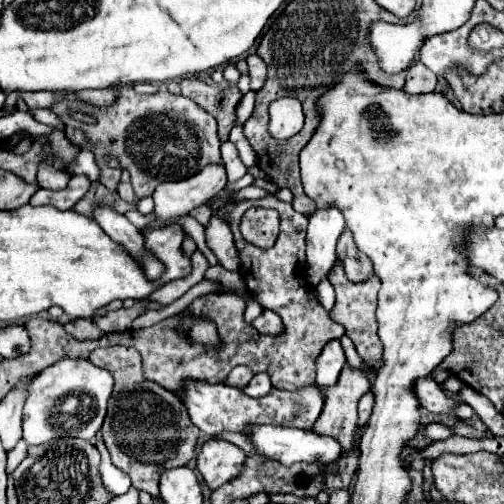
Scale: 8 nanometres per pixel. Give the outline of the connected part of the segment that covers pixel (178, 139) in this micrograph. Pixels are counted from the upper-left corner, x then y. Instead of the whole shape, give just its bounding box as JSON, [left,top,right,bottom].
[52,87,222,199]

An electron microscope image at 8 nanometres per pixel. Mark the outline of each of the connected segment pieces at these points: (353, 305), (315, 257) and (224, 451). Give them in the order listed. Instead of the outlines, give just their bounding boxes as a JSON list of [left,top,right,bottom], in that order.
[[328,259,383,371],[306,207,344,285],[196,439,246,489]]

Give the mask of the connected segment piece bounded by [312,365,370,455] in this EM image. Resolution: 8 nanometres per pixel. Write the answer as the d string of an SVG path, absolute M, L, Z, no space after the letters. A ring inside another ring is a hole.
M348 365L342 369L338 383L324 389L326 403L324 403L324 409L322 409L320 417L316 419L316 425L312 427L312 431L320 433L320 435L336 437L336 441L340 441L340 447L344 449L342 455L348 455L354 449L354 435L356 435L356 427L358 427L358 399L368 389L370 389L370 383L368 383L366 375L362 371L350 369Z

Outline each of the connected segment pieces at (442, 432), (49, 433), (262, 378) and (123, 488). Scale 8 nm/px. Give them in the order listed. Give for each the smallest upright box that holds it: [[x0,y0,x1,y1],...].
[[424,423,456,441],[22,357,114,445],[244,373,272,397],[100,451,130,495]]

